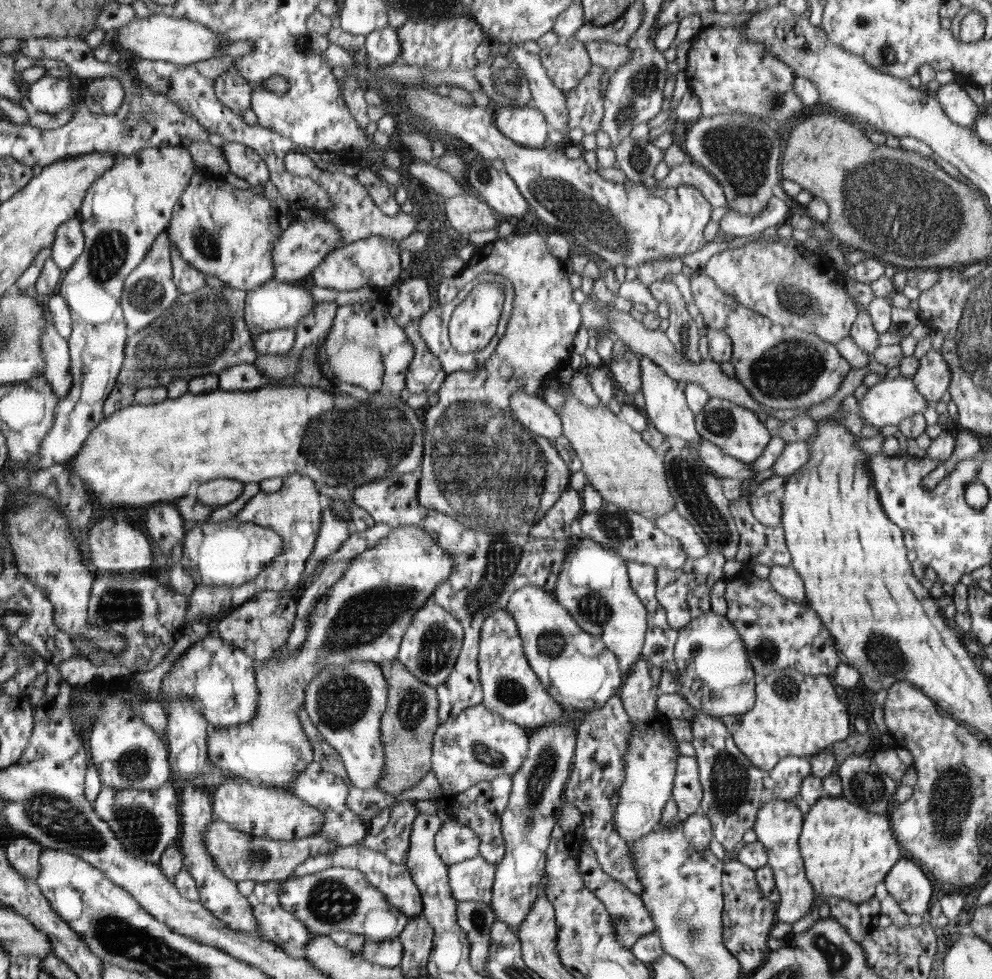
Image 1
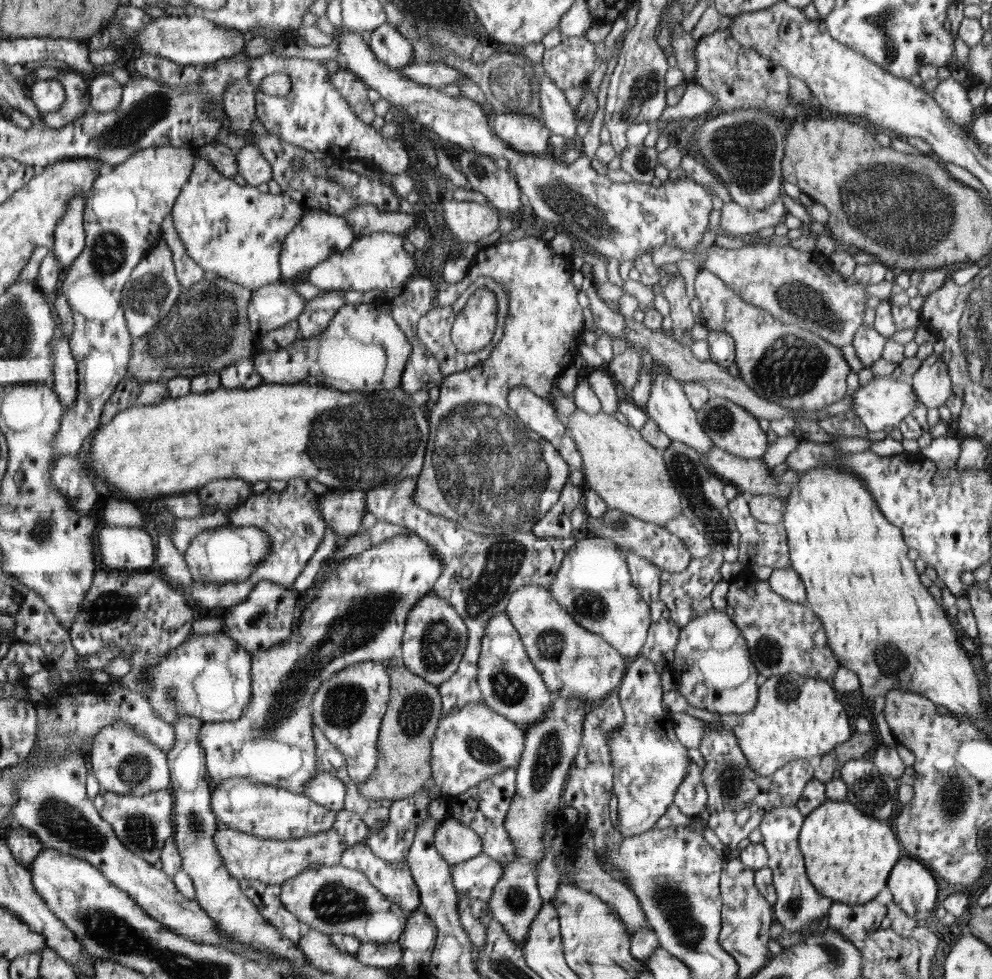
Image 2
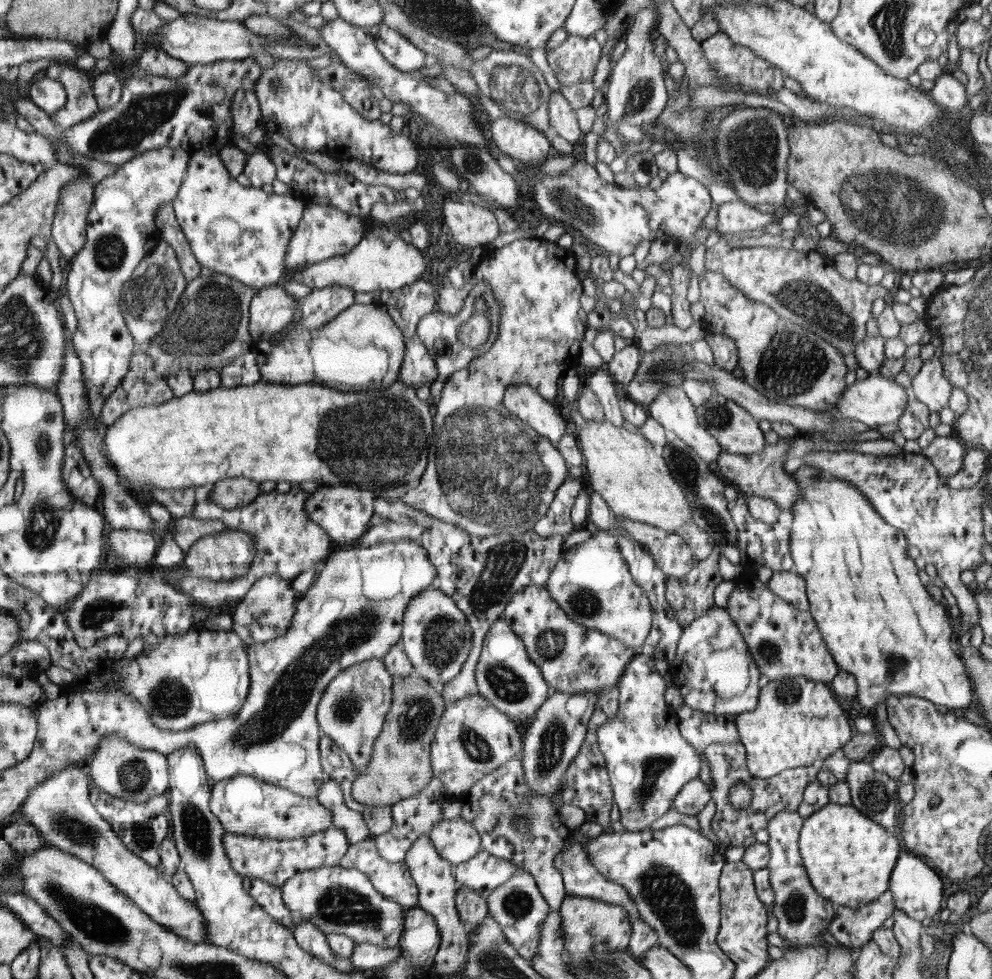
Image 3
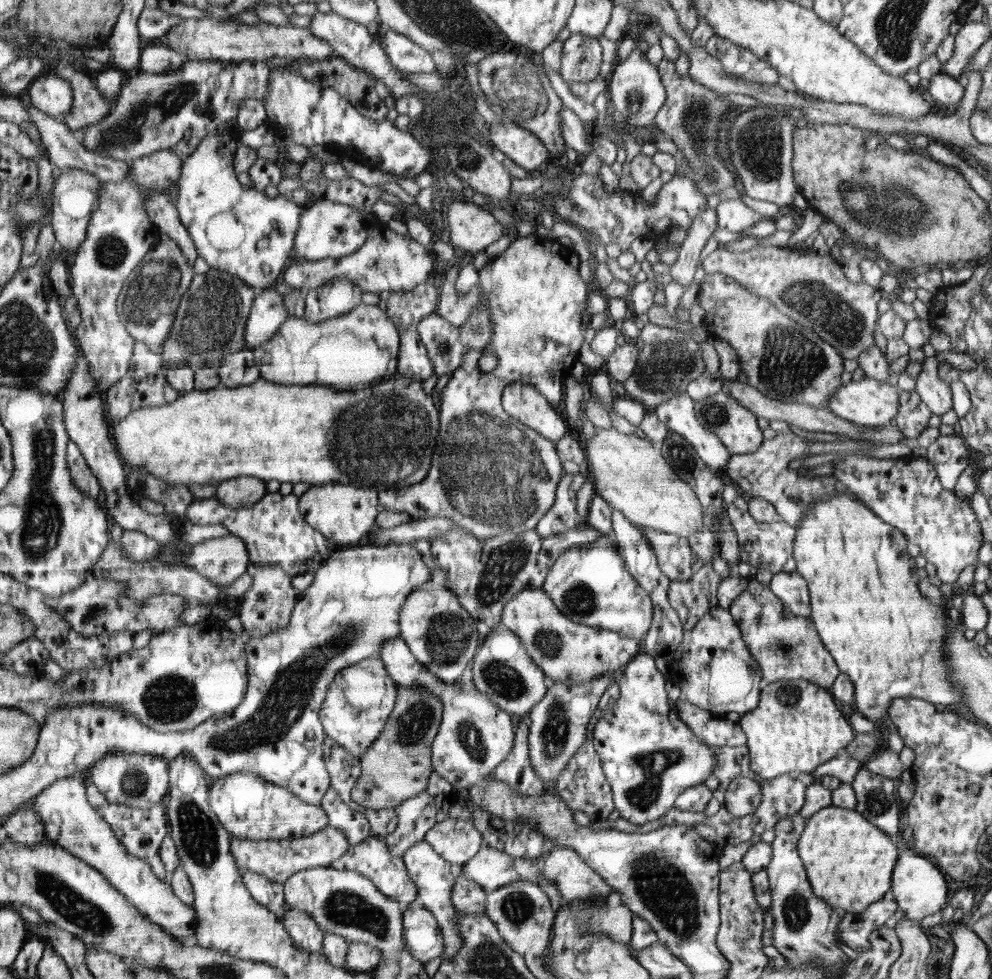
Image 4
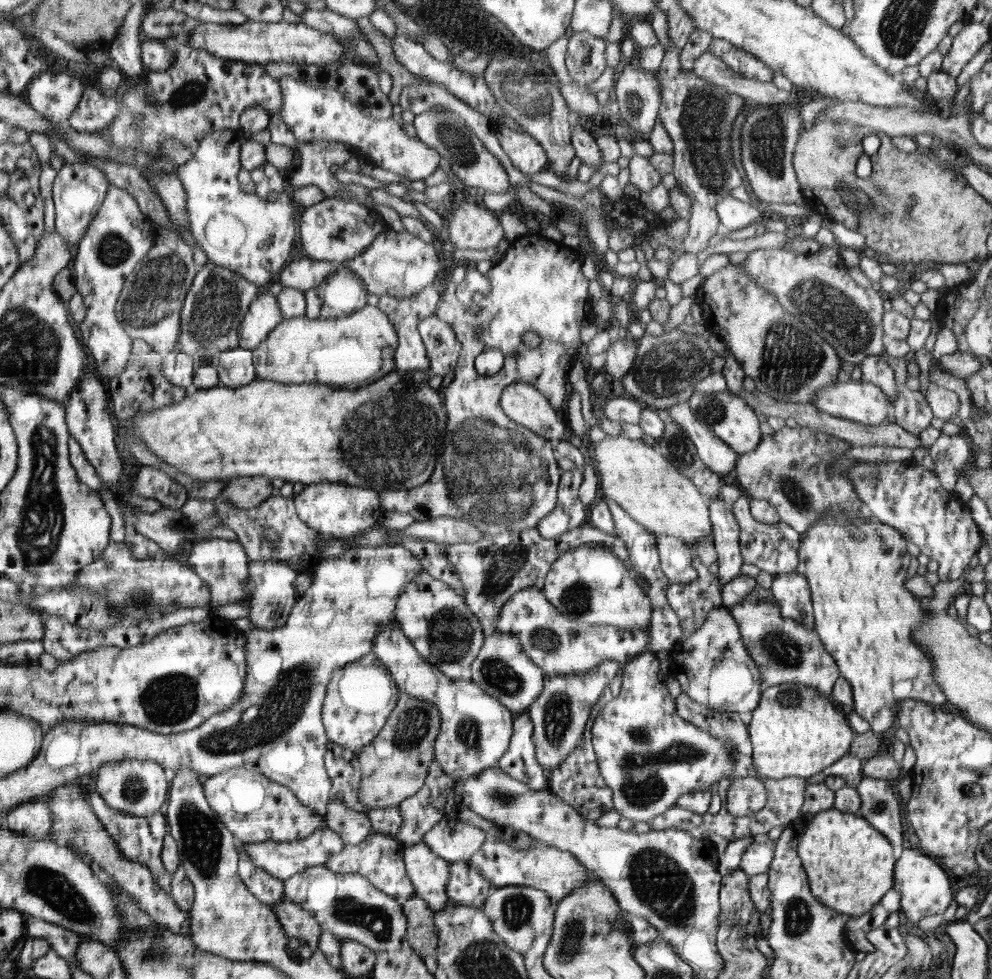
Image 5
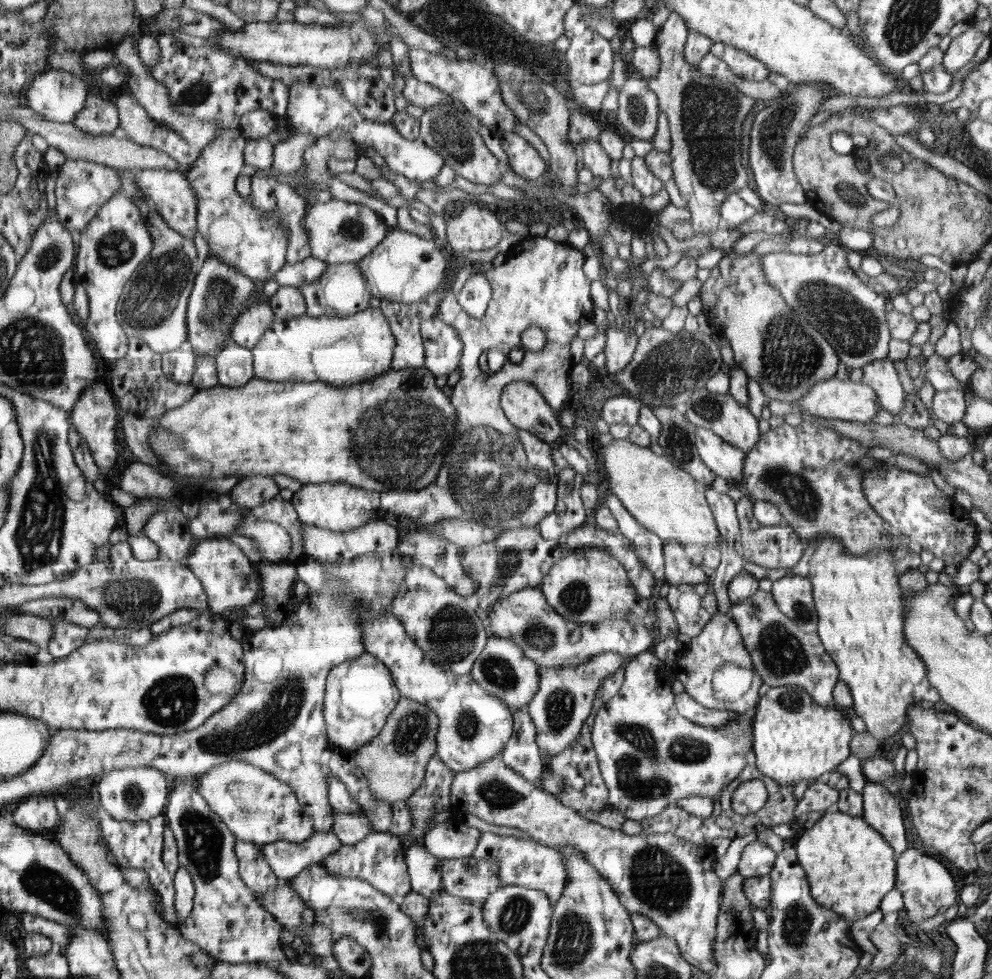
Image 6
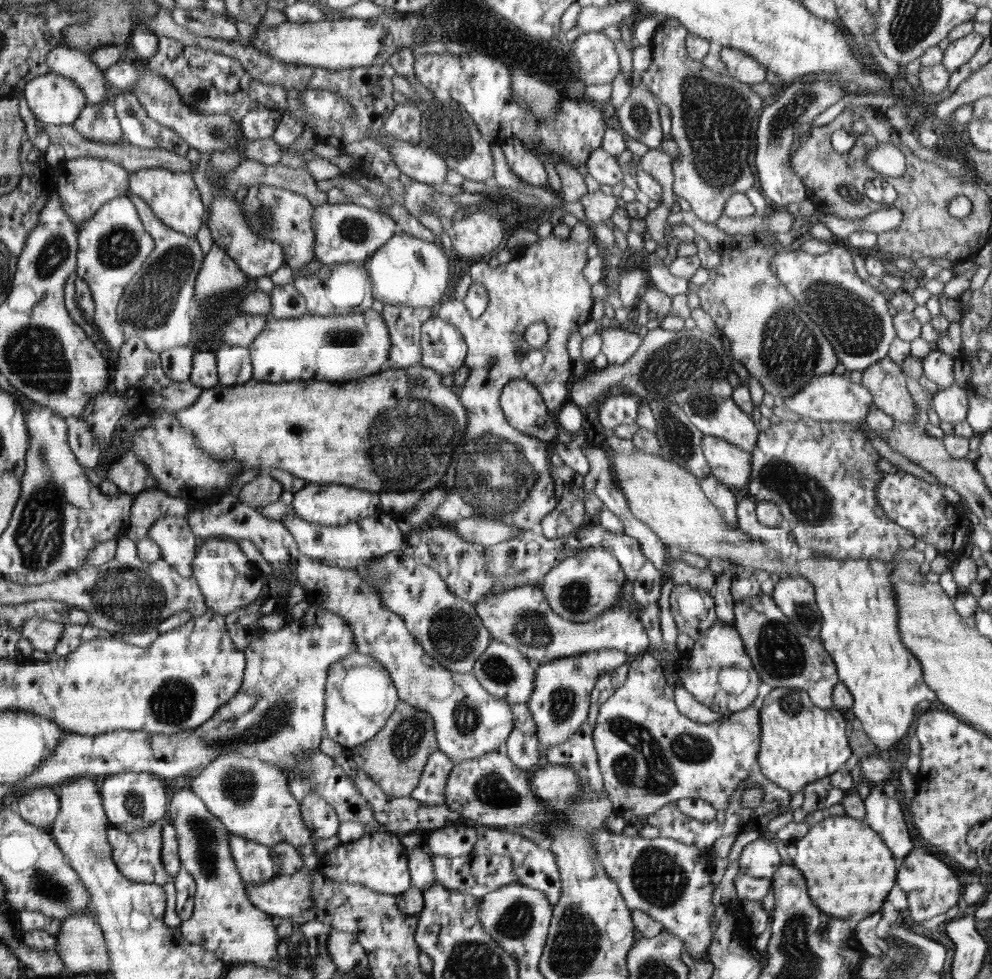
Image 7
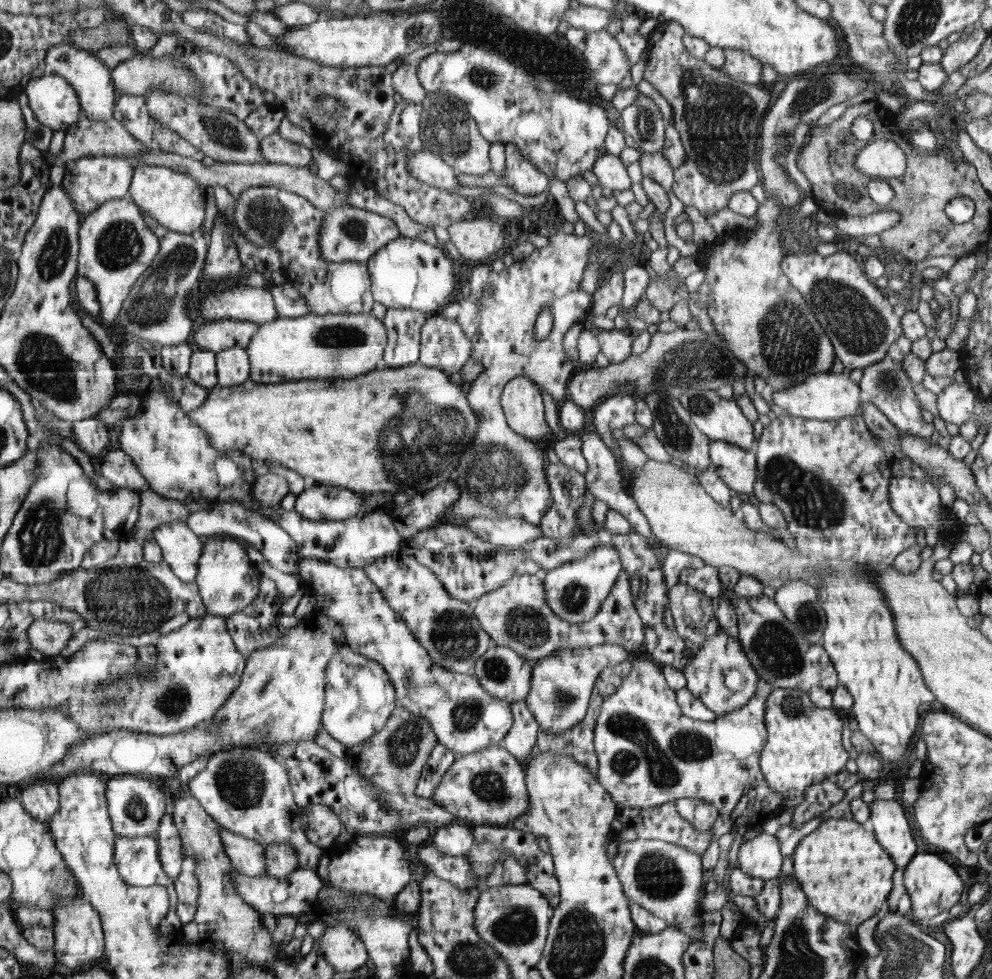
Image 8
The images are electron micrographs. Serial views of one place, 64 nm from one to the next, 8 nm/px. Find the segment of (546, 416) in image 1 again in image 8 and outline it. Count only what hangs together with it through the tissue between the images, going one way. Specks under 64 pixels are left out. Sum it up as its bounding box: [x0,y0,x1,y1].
[502,376,550,440]

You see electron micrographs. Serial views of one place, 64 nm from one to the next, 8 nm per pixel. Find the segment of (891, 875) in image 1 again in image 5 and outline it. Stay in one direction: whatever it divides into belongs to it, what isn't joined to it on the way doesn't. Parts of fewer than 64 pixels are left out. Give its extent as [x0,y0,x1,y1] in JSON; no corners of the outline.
[893,850,952,924]

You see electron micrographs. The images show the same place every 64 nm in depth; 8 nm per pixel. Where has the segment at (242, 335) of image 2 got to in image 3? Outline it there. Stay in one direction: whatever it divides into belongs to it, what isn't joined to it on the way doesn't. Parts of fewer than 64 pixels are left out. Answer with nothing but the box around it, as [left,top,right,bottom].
[141,272,254,380]

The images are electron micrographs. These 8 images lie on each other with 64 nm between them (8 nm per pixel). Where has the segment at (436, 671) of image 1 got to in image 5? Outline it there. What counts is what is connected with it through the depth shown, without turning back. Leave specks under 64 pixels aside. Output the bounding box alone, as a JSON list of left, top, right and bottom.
[395,571,486,678]

